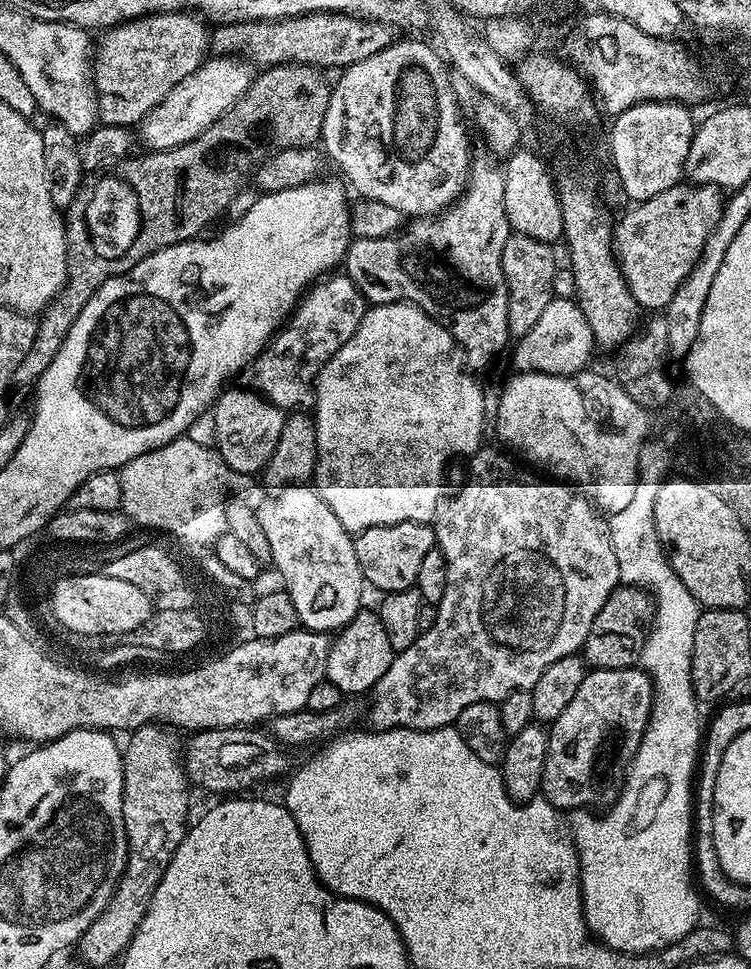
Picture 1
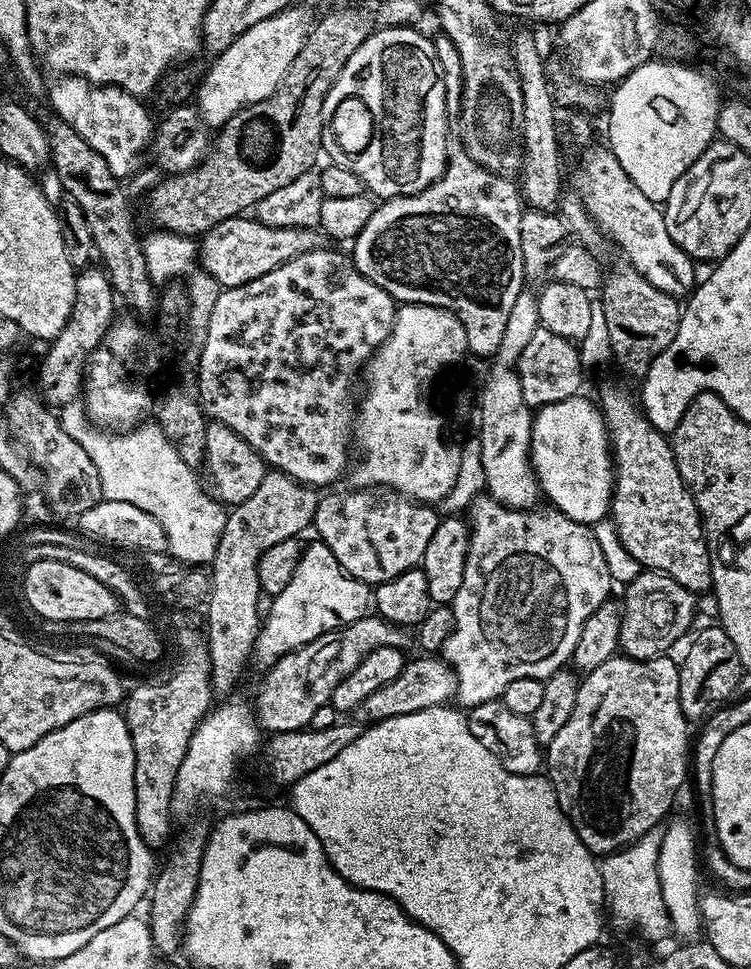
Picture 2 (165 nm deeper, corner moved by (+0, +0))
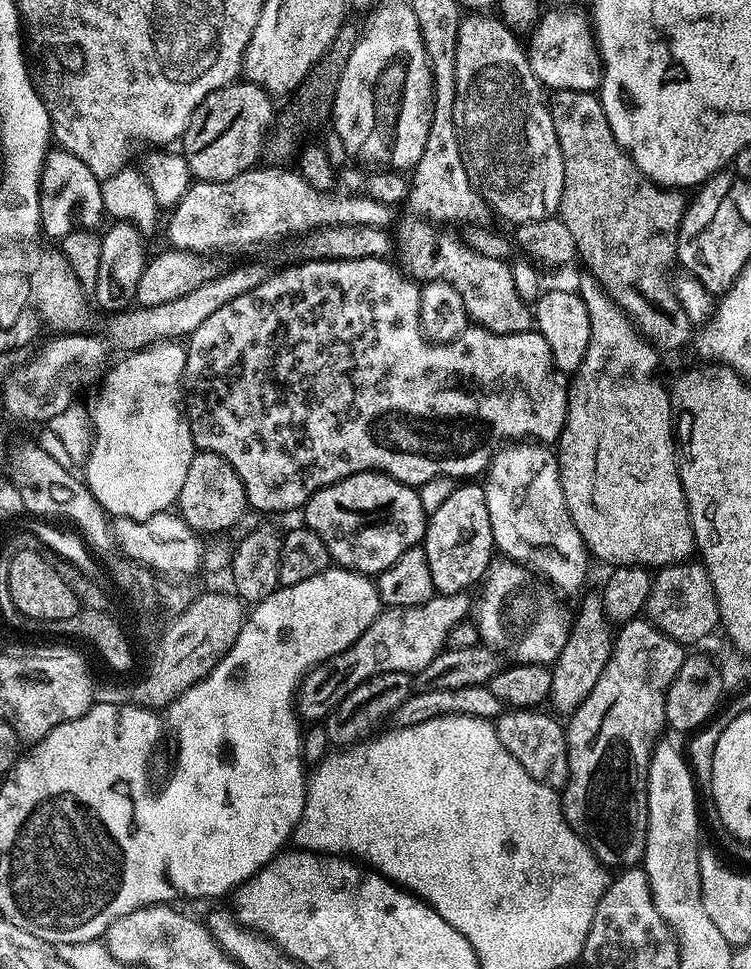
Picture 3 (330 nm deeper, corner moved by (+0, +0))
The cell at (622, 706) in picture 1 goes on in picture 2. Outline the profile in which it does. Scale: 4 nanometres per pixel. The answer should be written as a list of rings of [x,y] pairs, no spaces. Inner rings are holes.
[[[617,654],[602,662],[598,670],[581,679],[574,714],[546,745],[546,779],[552,783],[556,803],[593,854],[618,852],[625,842],[649,835],[672,808],[672,796],[663,788],[676,792],[689,779],[690,721],[680,705],[680,666],[670,657],[665,654],[653,660],[631,660]],[[604,779],[608,779],[608,792],[592,793],[596,783]]]

